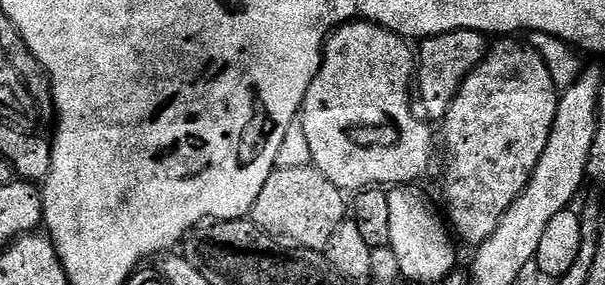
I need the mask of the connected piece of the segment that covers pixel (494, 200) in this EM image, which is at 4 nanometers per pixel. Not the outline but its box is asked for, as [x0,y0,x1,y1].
[442,37,560,245]

